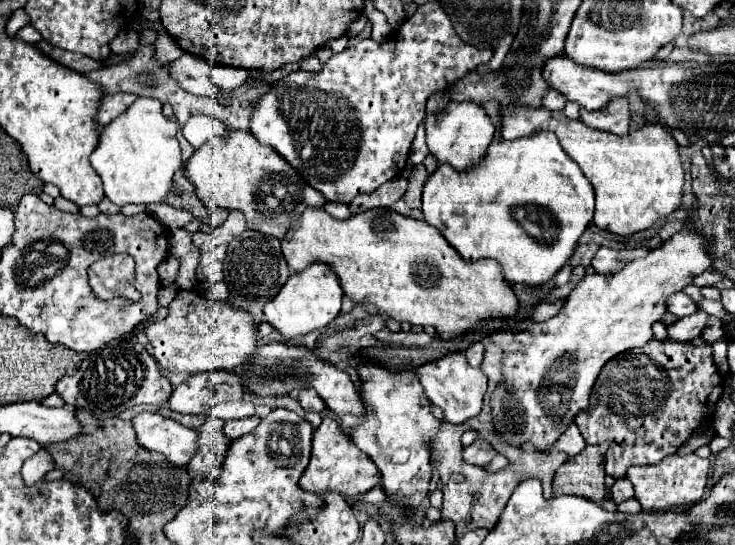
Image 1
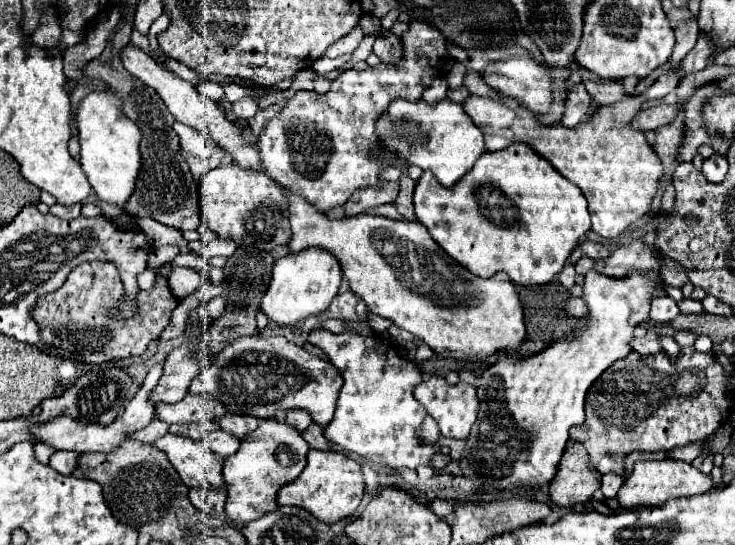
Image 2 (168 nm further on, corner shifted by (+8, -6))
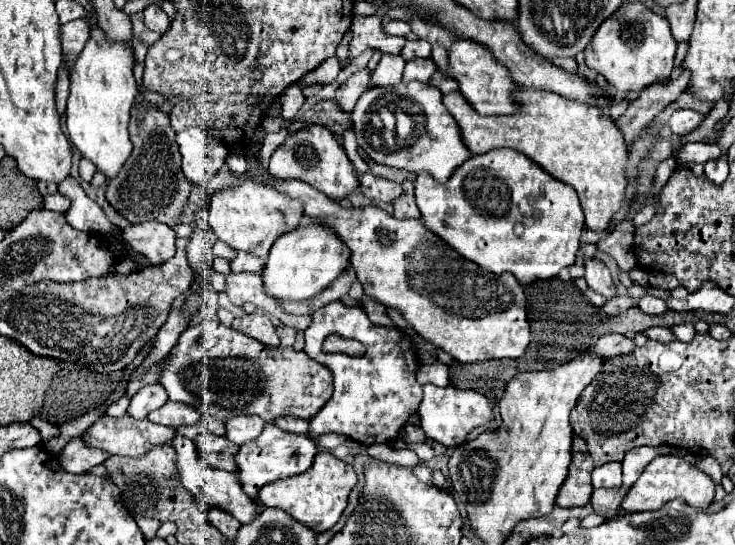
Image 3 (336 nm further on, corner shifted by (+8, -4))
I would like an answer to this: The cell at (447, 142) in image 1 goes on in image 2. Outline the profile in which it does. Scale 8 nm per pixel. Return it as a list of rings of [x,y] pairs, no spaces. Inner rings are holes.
[[[449,98],[435,104],[427,104],[423,100],[393,100],[389,110],[377,118],[377,140],[387,150],[397,150],[397,156],[407,164],[415,164],[421,170],[431,170],[445,188],[465,176],[485,152],[481,130],[469,116],[465,116],[463,108]]]

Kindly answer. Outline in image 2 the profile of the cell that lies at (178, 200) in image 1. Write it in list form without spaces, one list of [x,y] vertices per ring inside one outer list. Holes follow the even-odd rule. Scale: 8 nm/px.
[[[131,10],[129,16],[121,22],[110,36],[101,56],[97,60],[89,62],[87,68],[85,68],[87,76],[95,76],[95,78],[103,80],[109,88],[113,88],[125,100],[125,106],[123,106],[125,116],[131,118],[143,134],[143,138],[141,138],[141,162],[143,162],[141,164],[141,174],[137,176],[137,188],[133,190],[133,198],[129,198],[129,202],[125,202],[123,210],[133,218],[145,218],[147,216],[147,218],[153,218],[161,224],[177,228],[181,232],[195,230],[201,224],[199,188],[189,186],[189,184],[181,186],[181,180],[193,180],[193,174],[191,174],[185,158],[181,156],[179,138],[173,130],[175,118],[169,114],[167,106],[161,102],[159,94],[153,88],[143,84],[139,78],[133,78],[121,66],[119,50],[131,40],[134,18],[135,12]]]

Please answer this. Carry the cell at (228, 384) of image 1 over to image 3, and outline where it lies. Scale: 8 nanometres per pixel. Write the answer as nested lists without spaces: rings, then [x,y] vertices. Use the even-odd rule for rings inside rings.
[[[167,402],[159,410],[153,410],[147,418],[151,422],[155,422],[155,424],[177,428],[177,426],[193,426],[193,424],[197,424],[203,418],[203,414],[201,414],[201,410],[197,410],[197,408],[189,406],[189,404]]]

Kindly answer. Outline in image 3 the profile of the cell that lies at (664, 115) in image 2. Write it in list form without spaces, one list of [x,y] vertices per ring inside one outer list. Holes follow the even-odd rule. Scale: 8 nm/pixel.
[[[675,110],[673,116],[669,118],[669,128],[675,132],[675,134],[689,134],[691,130],[695,130],[701,122],[701,114],[695,112],[695,110]]]

